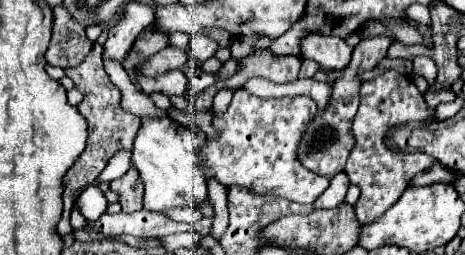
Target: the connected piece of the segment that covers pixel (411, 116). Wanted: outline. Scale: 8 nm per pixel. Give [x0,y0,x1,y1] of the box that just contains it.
[344,70,436,224]

